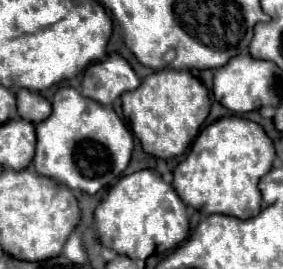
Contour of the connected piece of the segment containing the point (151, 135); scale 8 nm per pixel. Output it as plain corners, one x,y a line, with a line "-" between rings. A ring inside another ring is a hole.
164,68
146,76
136,90
122,94
122,110
144,152
168,160
190,148
210,112
210,98
206,86
192,72

